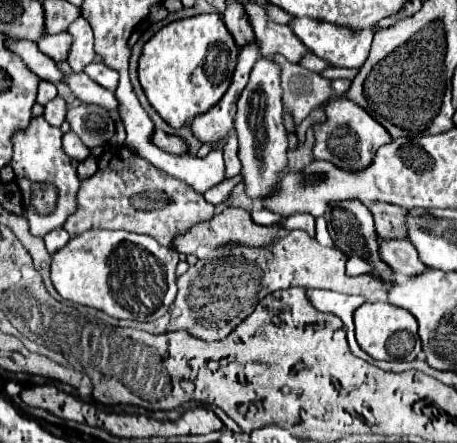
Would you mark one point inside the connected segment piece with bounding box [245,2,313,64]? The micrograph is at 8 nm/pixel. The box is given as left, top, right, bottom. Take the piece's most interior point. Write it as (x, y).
(274, 38)

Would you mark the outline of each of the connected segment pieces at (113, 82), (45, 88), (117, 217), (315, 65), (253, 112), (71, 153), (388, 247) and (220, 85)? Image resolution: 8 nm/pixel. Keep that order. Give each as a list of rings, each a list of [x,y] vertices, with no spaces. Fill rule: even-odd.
[[[91,62],[91,64],[87,64],[87,66],[83,68],[83,72],[85,72],[87,76],[91,76],[91,80],[95,80],[97,84],[101,84],[101,86],[107,88],[107,90],[115,90],[115,88],[117,88],[119,76],[117,76],[117,72],[113,72],[113,70],[107,68],[105,64]]]
[[[41,82],[39,84],[39,94],[37,94],[37,102],[39,104],[47,104],[49,100],[53,100],[57,96],[57,88],[55,88],[55,84],[51,84],[51,82]]]
[[[107,146],[99,156],[97,172],[89,180],[81,182],[77,194],[77,210],[65,220],[63,228],[71,236],[77,236],[91,228],[139,232],[153,236],[165,248],[173,248],[173,240],[181,232],[187,232],[189,228],[193,228],[193,224],[211,220],[215,206],[205,202],[205,198],[191,186],[159,172],[159,168],[139,158],[127,146]],[[123,172],[141,174],[133,176],[123,186]]]
[[[307,56],[301,64],[303,64],[305,68],[309,68],[309,70],[313,70],[313,72],[323,72],[323,70],[332,67],[327,60],[323,60],[323,58],[319,58],[319,56]]]
[[[259,58],[251,70],[251,78],[245,90],[241,92],[237,100],[237,116],[235,116],[235,130],[239,136],[239,158],[243,162],[241,174],[245,178],[247,194],[253,198],[267,196],[269,188],[273,188],[279,180],[277,174],[287,164],[287,132],[283,126],[283,112],[285,112],[285,106],[283,106],[283,96],[281,96],[281,66],[269,58]]]
[[[67,132],[67,134],[63,136],[63,150],[67,152],[69,158],[75,158],[75,160],[79,160],[79,162],[83,162],[83,160],[87,160],[89,156],[93,156],[93,154],[91,154],[91,148],[87,148],[87,146],[77,138],[75,132]]]
[[[377,236],[381,260],[399,276],[415,276],[425,270],[415,248],[407,240],[385,240]]]
[[[197,14],[175,20],[155,32],[139,58],[139,82],[151,106],[173,128],[181,128],[197,114],[215,106],[231,84],[239,48],[219,14]]]

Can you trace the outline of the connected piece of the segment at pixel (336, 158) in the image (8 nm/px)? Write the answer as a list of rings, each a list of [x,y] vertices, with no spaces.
[[[337,96],[337,98],[331,98],[329,102],[325,102],[323,106],[325,106],[327,120],[321,124],[313,124],[313,132],[315,132],[313,158],[333,162],[339,168],[361,170],[371,162],[375,150],[381,144],[391,142],[389,132],[377,120],[373,120],[373,116],[369,116],[369,112],[365,112],[365,108],[353,104],[353,100],[345,100],[343,96]]]

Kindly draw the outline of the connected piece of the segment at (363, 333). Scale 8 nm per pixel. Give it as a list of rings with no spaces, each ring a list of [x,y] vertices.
[[[365,302],[355,312],[355,338],[359,346],[373,356],[375,360],[403,360],[413,358],[419,354],[419,334],[417,334],[417,320],[411,312],[397,308],[387,302]]]

